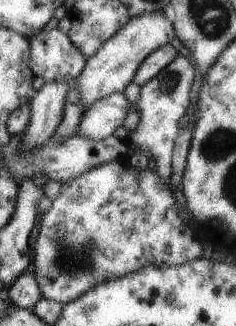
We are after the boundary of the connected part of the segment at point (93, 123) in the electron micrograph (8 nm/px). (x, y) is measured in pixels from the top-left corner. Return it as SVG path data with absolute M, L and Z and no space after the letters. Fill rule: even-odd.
M115 92L97 99L80 116L76 135L89 141L99 141L101 138L112 136L132 106L123 92Z

